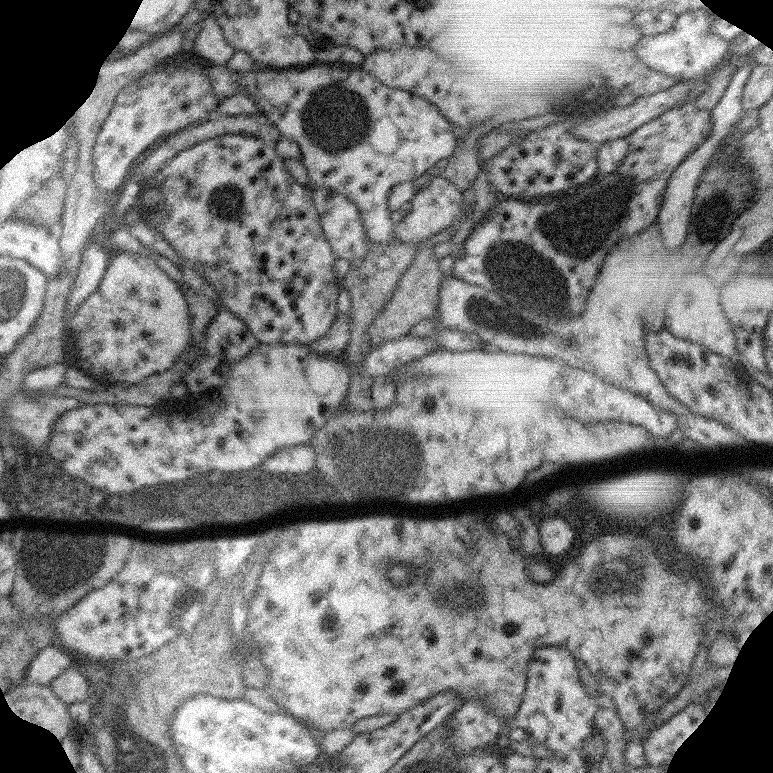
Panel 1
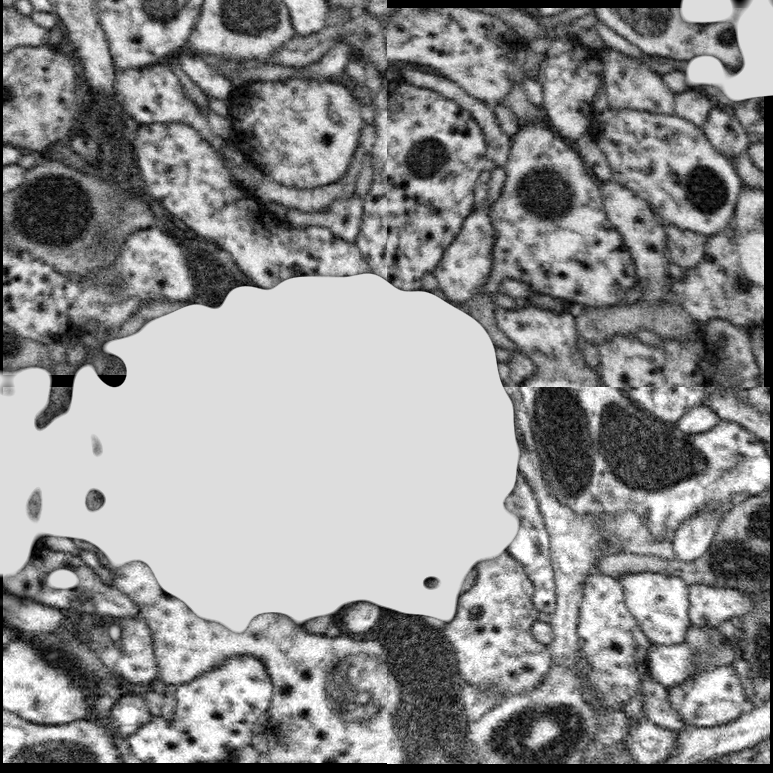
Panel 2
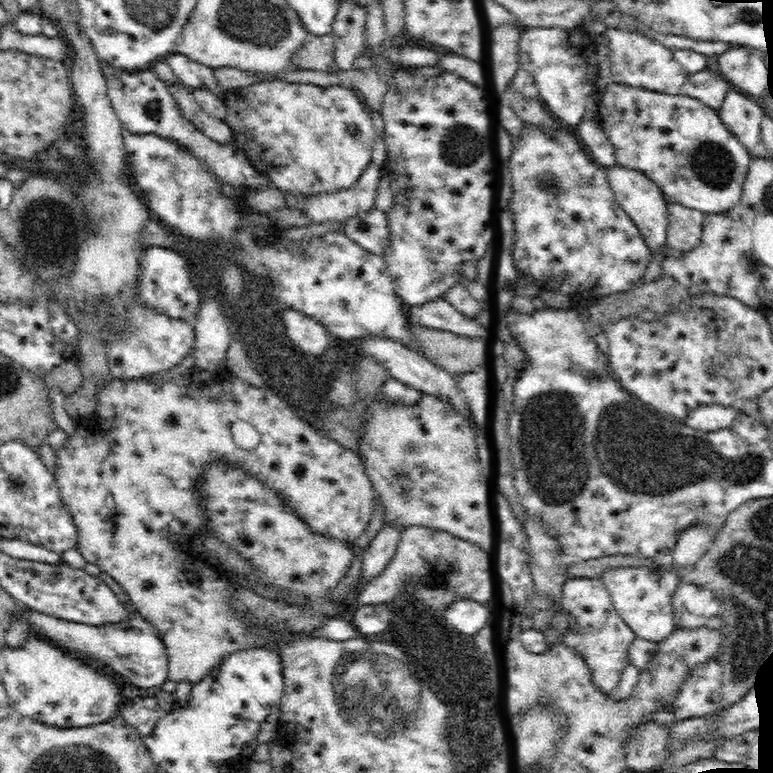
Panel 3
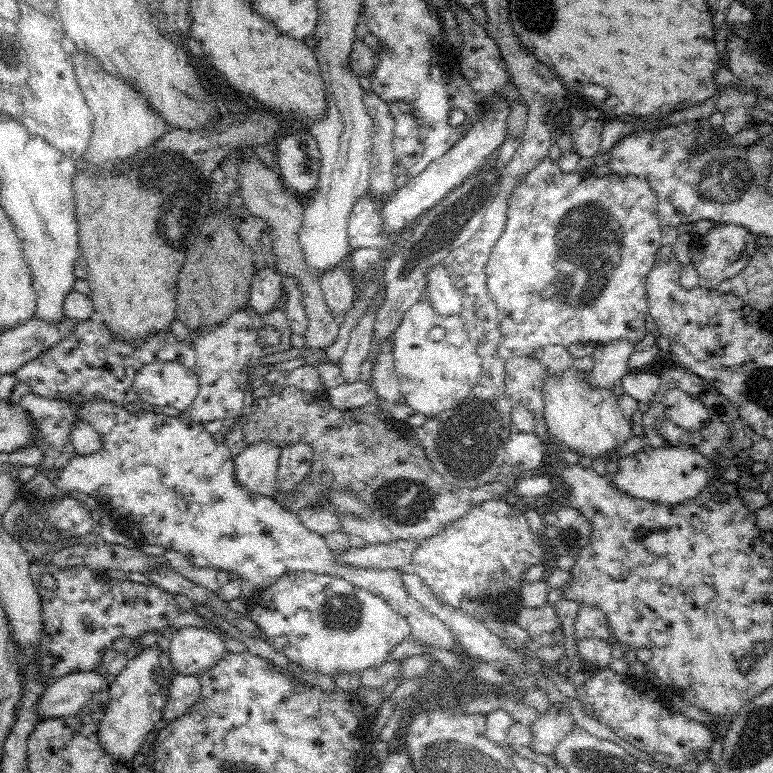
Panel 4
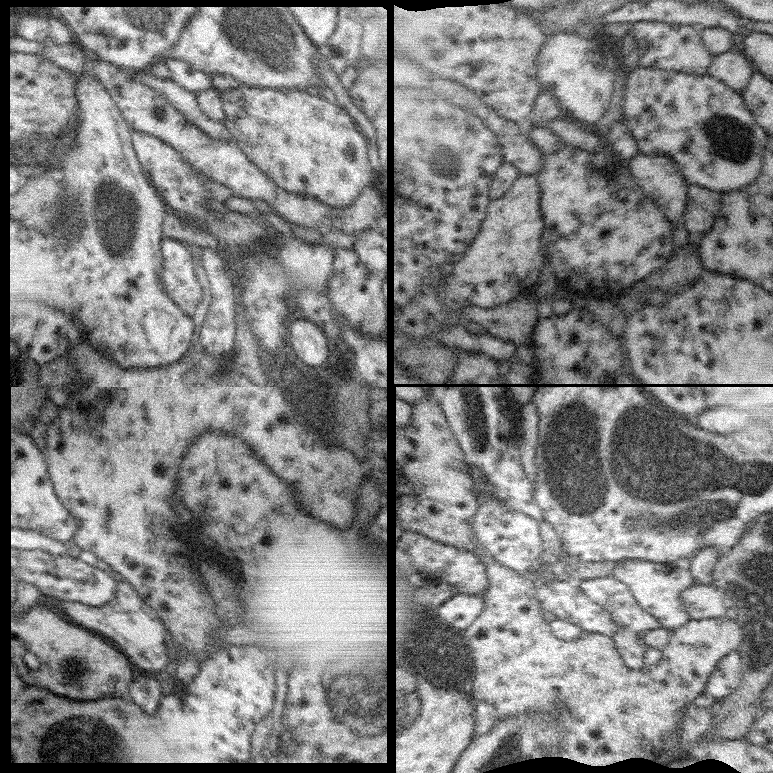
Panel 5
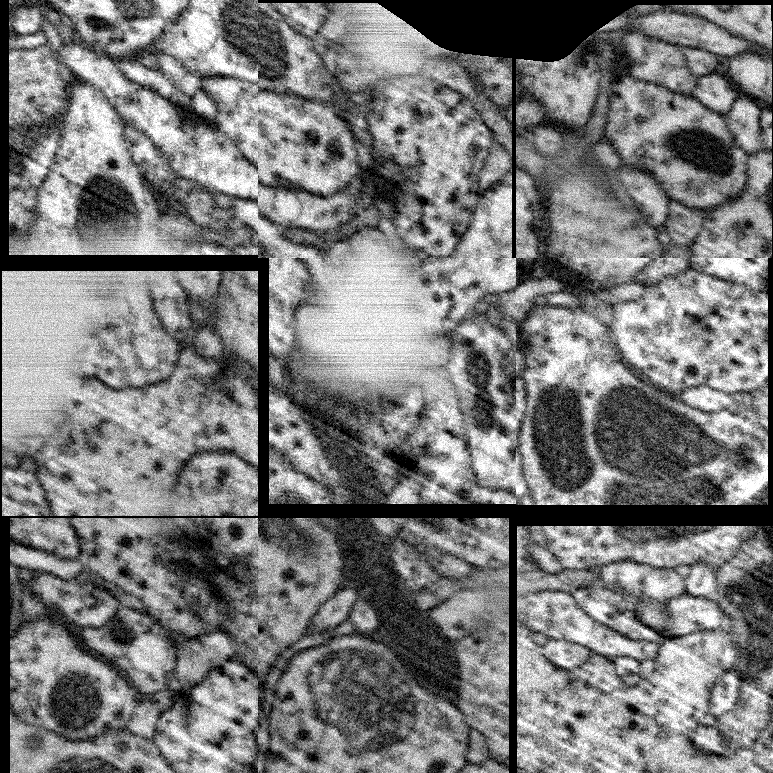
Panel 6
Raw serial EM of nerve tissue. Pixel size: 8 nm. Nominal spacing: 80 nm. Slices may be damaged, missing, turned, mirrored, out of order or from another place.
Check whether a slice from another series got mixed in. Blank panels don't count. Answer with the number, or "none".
4

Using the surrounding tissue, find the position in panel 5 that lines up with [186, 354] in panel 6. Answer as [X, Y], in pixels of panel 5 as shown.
[196, 334]

